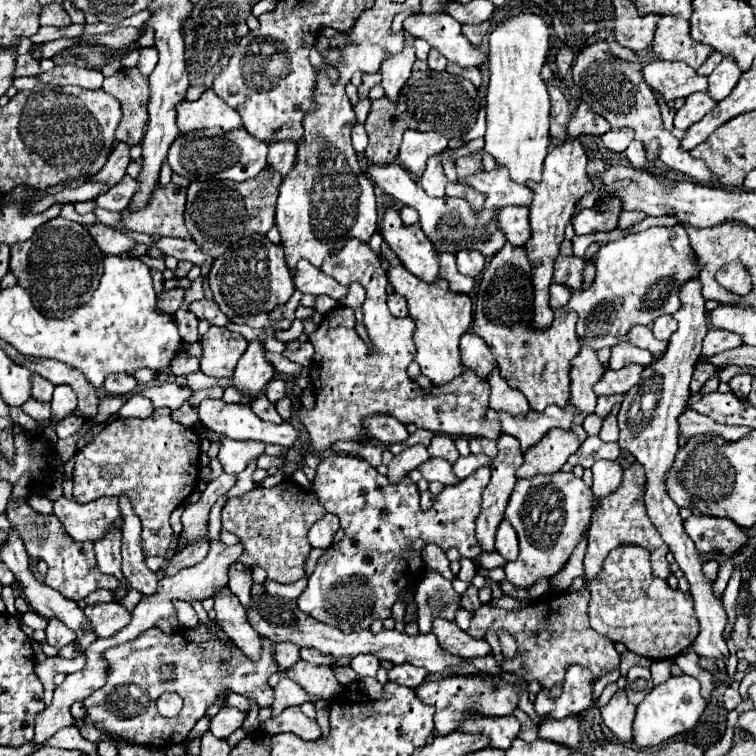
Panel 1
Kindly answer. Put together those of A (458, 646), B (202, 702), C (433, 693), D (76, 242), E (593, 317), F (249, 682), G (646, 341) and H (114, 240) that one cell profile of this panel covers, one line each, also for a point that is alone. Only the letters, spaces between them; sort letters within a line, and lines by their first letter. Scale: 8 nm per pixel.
A
B F
C
D
E
G
H

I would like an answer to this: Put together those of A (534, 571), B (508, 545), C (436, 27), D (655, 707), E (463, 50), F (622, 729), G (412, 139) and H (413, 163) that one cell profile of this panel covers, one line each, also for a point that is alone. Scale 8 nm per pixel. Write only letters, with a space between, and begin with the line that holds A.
A
B
C E
D
F
G H

